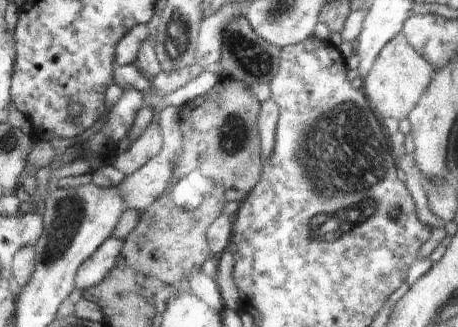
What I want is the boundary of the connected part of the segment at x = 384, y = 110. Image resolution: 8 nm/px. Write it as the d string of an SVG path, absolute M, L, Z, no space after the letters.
M397 34L379 53L379 57L375 59L371 71L367 73L367 77L363 81L365 89L365 95L371 103L371 109L377 113L379 119L385 117L393 117L397 121L406 119L406 117L413 111L413 108L421 95L427 91L433 69L431 65L425 61L424 57L421 57L402 34Z

